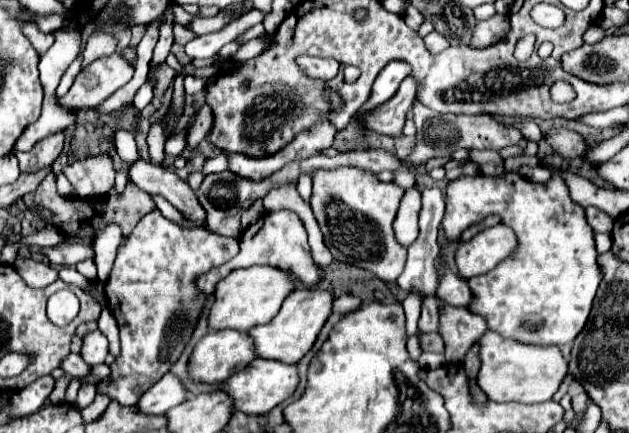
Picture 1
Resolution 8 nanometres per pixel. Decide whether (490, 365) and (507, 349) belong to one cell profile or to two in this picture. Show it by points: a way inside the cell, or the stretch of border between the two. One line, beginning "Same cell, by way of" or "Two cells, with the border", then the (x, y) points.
Same cell, by way of (499, 358)

